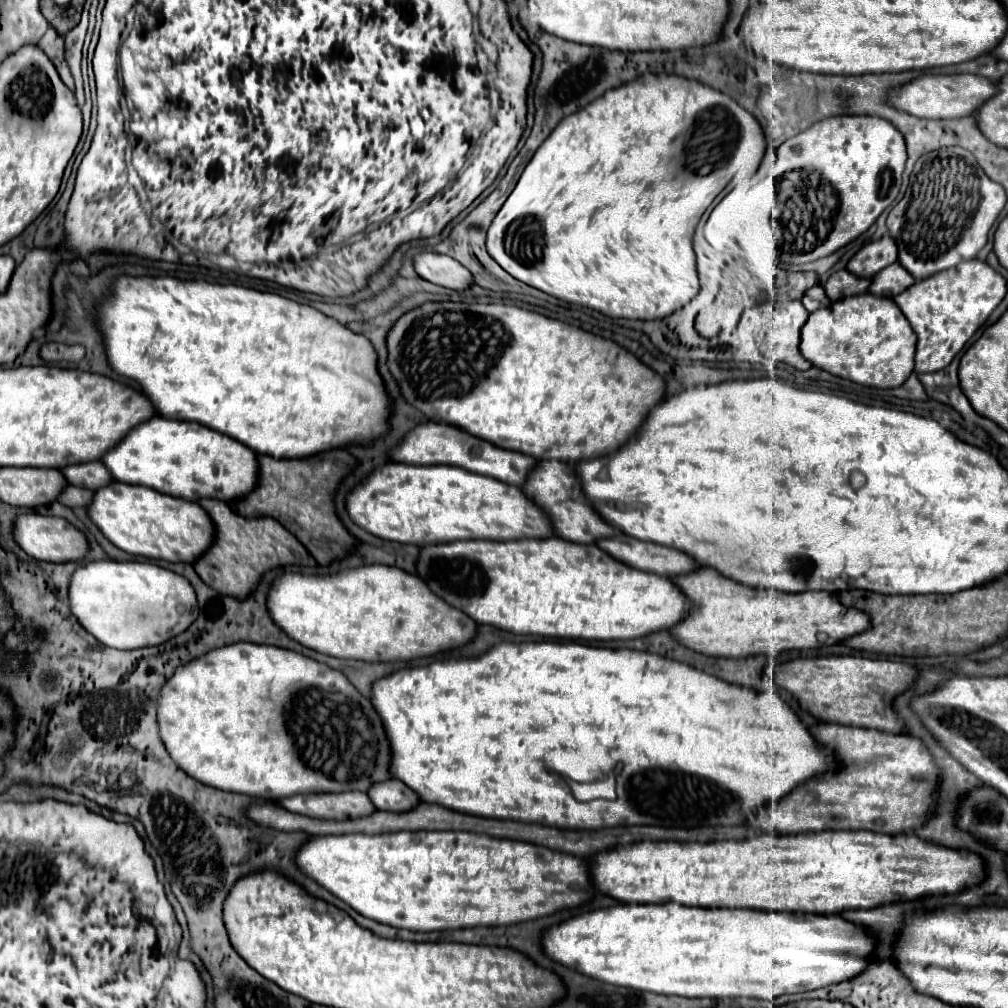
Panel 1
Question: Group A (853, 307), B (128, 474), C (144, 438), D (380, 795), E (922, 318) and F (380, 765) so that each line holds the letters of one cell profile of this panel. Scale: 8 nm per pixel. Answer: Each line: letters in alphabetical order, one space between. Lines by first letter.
A
B C
D
E
F

